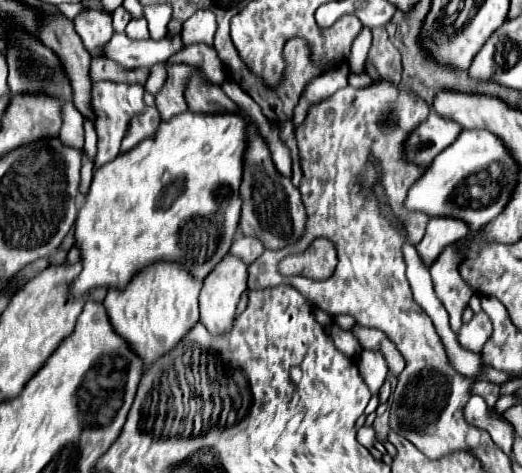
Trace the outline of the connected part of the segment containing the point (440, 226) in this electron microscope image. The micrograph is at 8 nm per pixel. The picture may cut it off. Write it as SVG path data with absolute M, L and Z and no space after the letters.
M433 217L429 221L427 233L423 237L423 241L417 245L419 257L423 259L425 267L431 267L431 263L437 259L437 255L451 243L467 237L469 233L469 225L461 219L453 219L453 217Z

